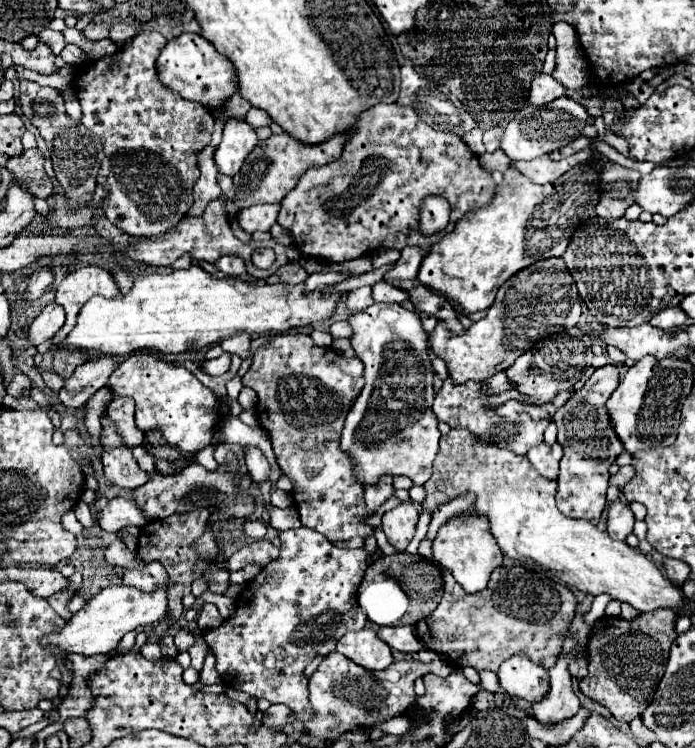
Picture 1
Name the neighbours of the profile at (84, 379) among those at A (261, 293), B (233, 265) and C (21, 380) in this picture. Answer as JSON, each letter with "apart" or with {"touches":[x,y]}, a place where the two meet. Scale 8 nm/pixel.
{"A":{"touches":[110,356]},"B":"apart","C":"apart"}

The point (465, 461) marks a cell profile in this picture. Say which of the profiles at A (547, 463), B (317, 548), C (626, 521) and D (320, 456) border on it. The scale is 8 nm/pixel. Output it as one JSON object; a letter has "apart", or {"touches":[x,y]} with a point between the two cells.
{"A":{"touches":[538,471]},"B":"apart","C":{"touches":[613,538]},"D":"apart"}

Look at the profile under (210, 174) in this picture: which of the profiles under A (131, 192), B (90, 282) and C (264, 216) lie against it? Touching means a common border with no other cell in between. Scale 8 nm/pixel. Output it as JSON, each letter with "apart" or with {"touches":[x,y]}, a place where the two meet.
{"A":{"touches":[197,178]},"B":"apart","C":"apart"}

